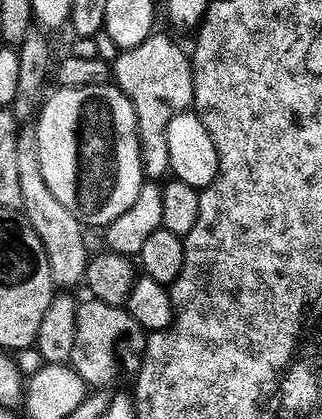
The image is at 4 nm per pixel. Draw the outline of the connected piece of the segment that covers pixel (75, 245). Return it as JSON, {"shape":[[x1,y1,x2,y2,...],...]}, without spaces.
{"shape":[[20,128,17,139,17,172,21,182,22,212,26,213,29,223,37,231,49,259,51,280,56,286,82,282,87,271,89,252,87,241,83,238,84,226,64,207,59,200,53,199,53,191,45,184,45,175,41,175,41,159,37,135,34,128]]}

